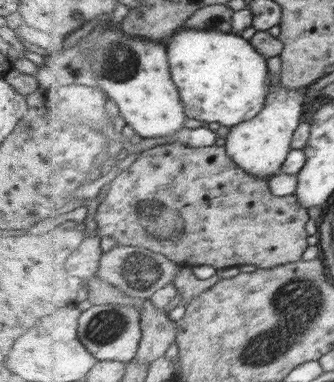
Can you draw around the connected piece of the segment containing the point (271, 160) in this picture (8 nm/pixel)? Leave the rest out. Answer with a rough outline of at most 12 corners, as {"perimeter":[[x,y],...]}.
{"perimeter":[[274,83],[264,109],[232,126],[227,154],[258,177],[282,173],[304,95]]}

